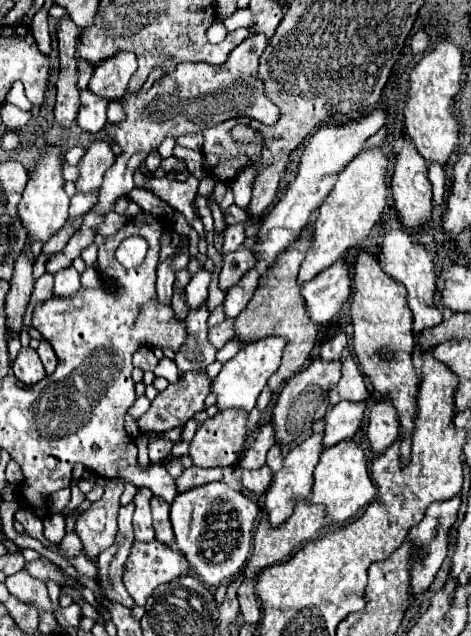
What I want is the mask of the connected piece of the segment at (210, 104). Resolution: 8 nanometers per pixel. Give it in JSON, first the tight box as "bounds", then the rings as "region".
{"bounds":[45,33,279,273],"region":[[[253,33],[241,45],[237,45],[227,57],[227,61],[221,65],[189,61],[179,63],[173,73],[167,73],[157,79],[149,91],[127,91],[121,97],[125,119],[119,123],[105,123],[105,133],[121,147],[121,155],[103,175],[97,205],[83,215],[81,227],[73,233],[65,249],[47,261],[45,269],[49,273],[57,273],[65,267],[71,267],[73,259],[77,259],[85,247],[93,245],[97,227],[105,221],[105,215],[113,211],[115,201],[135,187],[133,173],[143,165],[145,157],[153,151],[153,145],[159,147],[165,137],[177,139],[181,135],[201,133],[203,129],[233,117],[251,117],[269,125],[279,119],[279,109],[265,97],[263,83],[257,77],[257,63],[265,47],[267,37],[261,33]]]}

